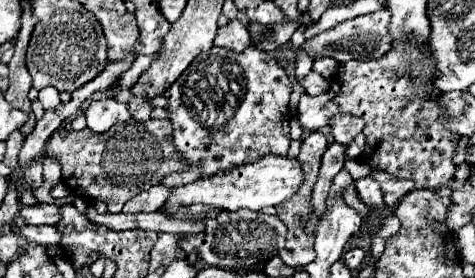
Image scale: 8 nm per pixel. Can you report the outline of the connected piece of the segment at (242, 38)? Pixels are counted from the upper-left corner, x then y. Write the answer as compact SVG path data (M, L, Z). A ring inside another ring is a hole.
M231 20L227 26L217 30L215 46L223 46L233 52L241 52L249 46L249 30L239 20Z

